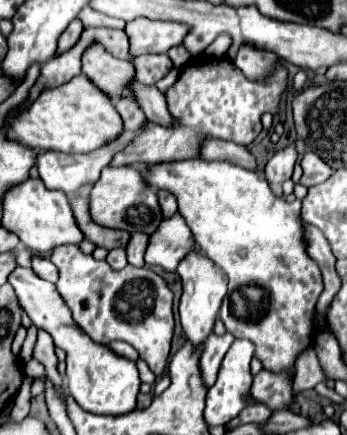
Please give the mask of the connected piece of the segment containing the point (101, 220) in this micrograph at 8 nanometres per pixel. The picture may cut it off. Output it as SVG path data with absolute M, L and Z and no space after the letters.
M106 166L104 174L100 174L100 178L90 188L88 198L90 198L92 220L106 228L120 228L130 234L132 232L152 234L162 222L162 212L158 206L156 192L144 186L142 174L130 166Z

